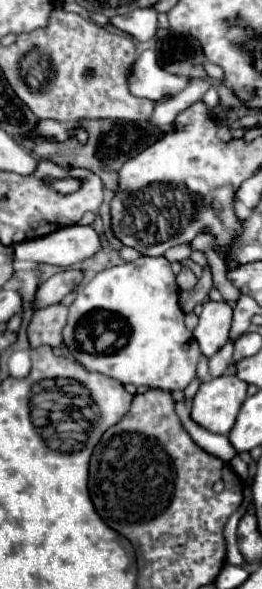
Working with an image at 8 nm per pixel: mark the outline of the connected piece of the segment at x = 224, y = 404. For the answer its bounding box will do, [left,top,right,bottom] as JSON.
[191,375,245,435]

